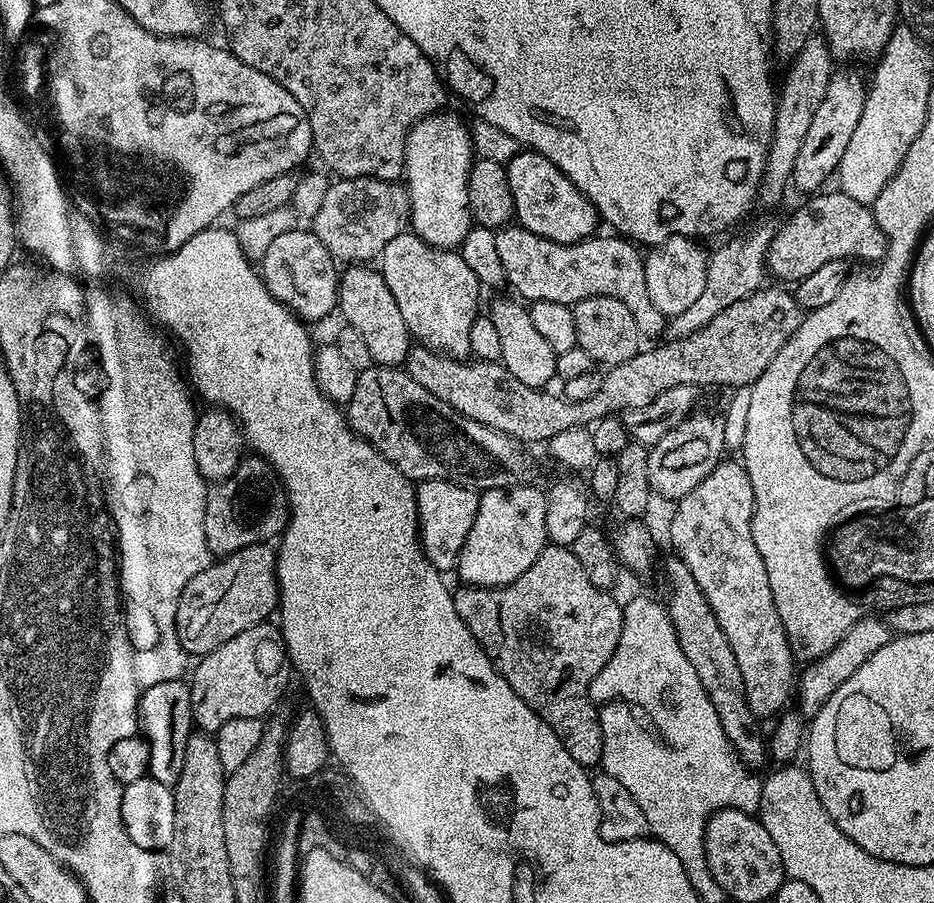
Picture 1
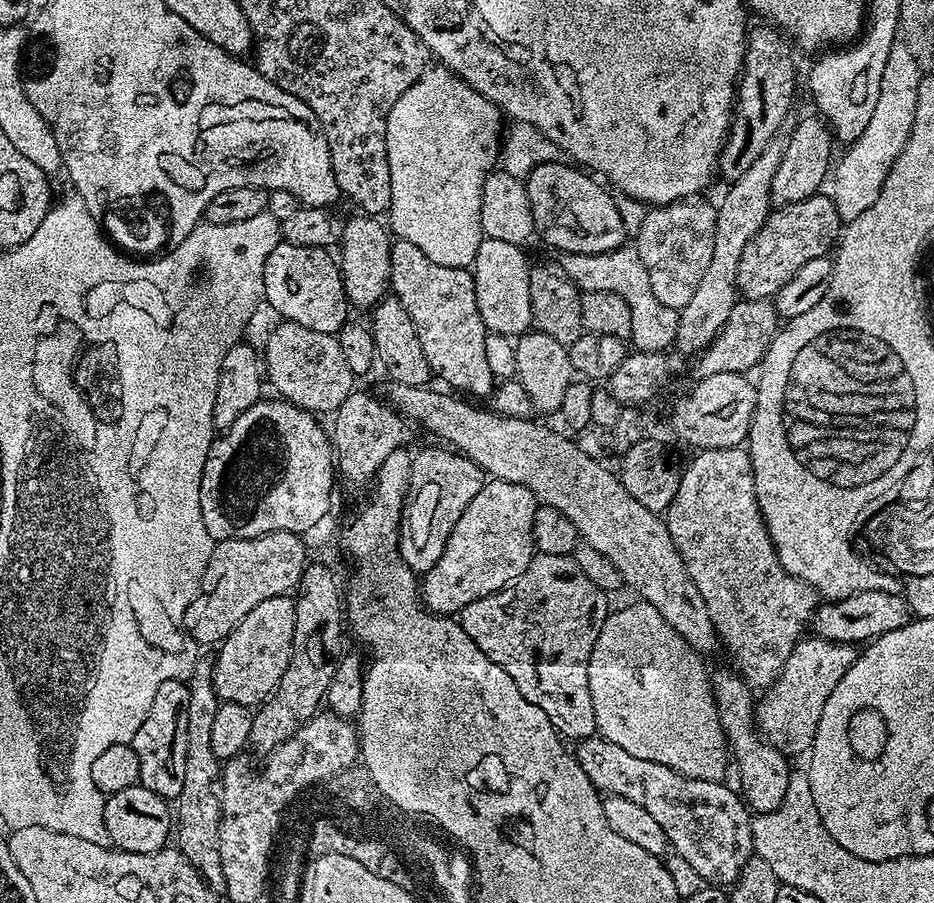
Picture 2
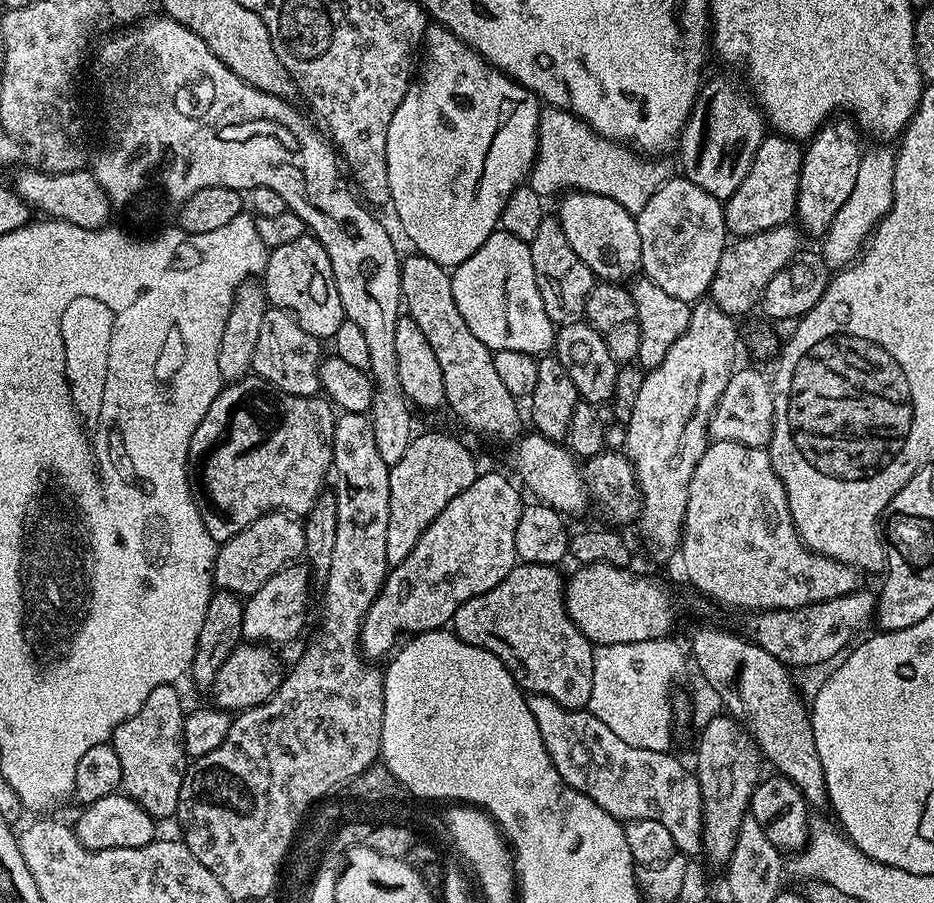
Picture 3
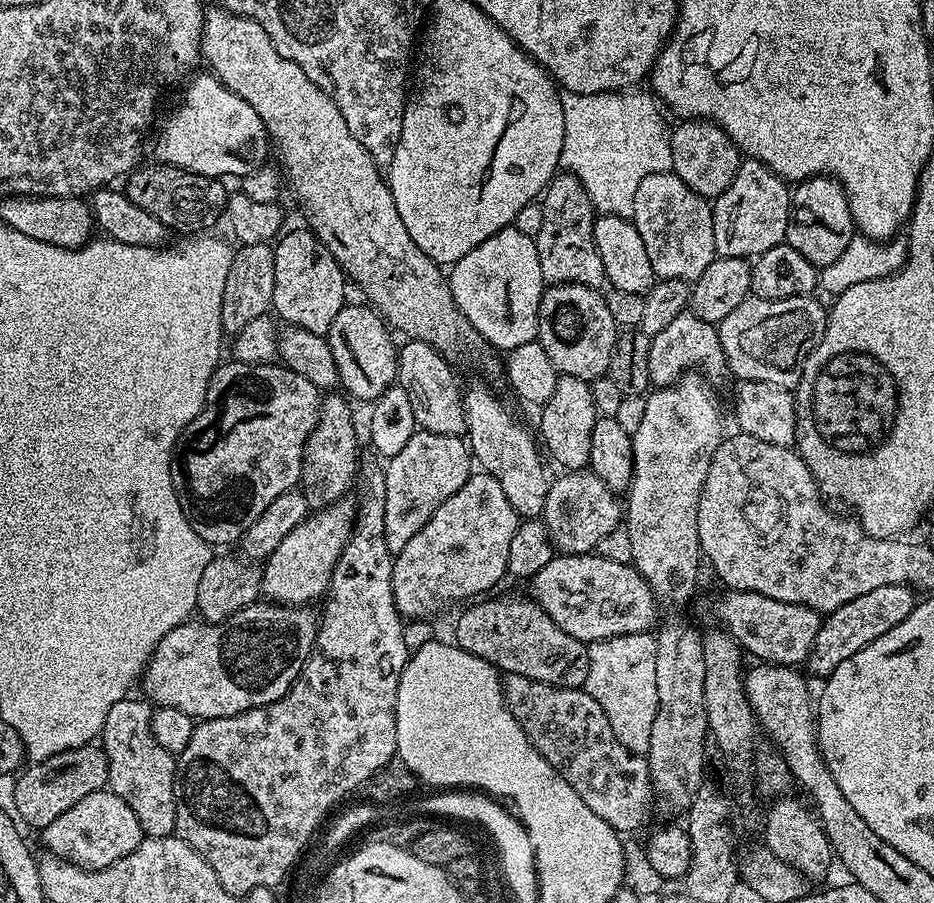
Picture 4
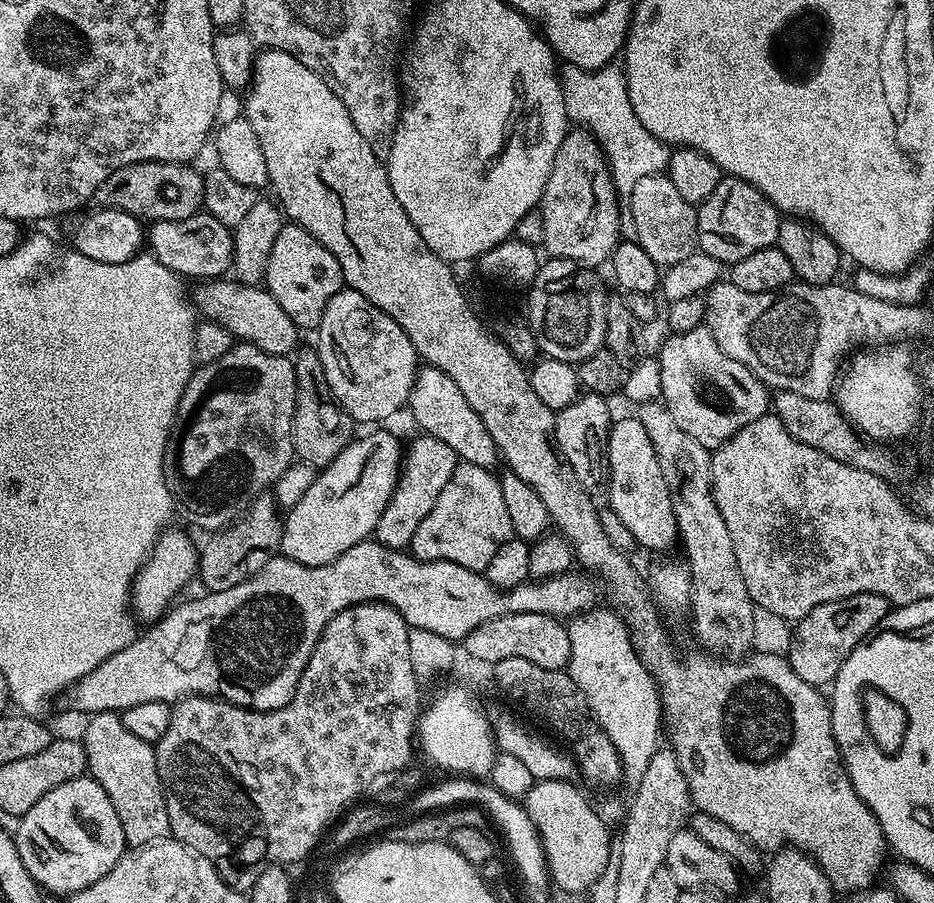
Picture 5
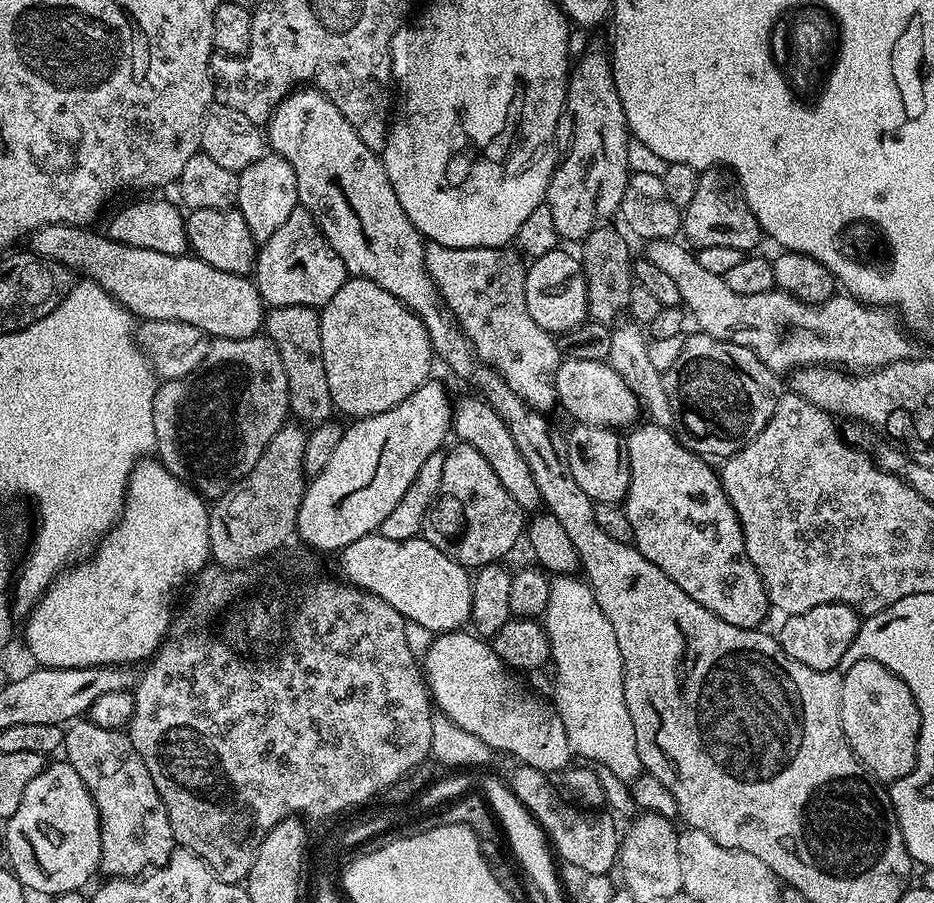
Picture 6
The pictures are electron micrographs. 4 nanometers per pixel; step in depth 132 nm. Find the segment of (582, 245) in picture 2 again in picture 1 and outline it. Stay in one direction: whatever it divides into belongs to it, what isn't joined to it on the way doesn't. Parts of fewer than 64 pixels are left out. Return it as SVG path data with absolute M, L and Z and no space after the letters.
M521 150L506 167L519 227L559 244L577 244L579 240L597 235L596 207L581 194L574 182L570 182L570 178L566 178L566 174L562 174L562 170L558 170L558 166L554 166L554 162L550 162L550 158Z

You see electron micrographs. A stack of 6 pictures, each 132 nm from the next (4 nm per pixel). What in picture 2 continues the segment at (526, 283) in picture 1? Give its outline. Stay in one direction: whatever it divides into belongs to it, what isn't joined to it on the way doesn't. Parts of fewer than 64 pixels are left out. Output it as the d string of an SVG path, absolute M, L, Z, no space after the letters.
M635 246L616 248L613 252L602 254L574 254L561 255L558 263L559 271L563 272L581 293L593 292L596 287L618 294L626 306L630 306L630 322L632 335L630 344L638 352L667 353L676 343L680 313L675 308L666 306L654 294L650 286L650 276L643 265L639 250Z

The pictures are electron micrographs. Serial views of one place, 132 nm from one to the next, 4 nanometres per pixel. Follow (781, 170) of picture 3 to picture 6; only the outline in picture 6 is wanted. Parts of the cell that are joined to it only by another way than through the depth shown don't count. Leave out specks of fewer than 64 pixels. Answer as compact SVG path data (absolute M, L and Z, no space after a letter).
M712 170L700 172L698 190L694 190L694 198L690 198L690 206L682 212L682 236L685 236L683 239L696 250L706 246L731 246L739 252L751 253L755 249L752 247L762 240L758 218L754 218L754 214L743 199L735 191L732 193L715 176L716 174Z

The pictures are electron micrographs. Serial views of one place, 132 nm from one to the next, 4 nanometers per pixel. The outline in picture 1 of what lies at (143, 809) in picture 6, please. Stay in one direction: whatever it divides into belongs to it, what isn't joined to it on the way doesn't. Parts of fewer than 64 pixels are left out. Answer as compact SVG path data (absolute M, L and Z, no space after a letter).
M183 679L158 682L140 696L138 724L150 746L148 775L152 779L175 786L182 774L182 758L186 758L186 742L194 731L192 719L192 690Z

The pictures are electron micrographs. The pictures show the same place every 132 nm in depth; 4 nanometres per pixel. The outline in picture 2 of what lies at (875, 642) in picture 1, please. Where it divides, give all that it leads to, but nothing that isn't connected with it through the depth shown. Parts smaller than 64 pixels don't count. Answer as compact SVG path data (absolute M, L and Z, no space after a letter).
M815 634L802 638L794 646L790 658L786 658L786 666L782 666L776 681L757 699L757 732L785 756L803 757L818 734L818 722L822 722L826 698L830 698L834 686L842 682L842 674L850 670L857 655L857 649L851 644L830 642Z

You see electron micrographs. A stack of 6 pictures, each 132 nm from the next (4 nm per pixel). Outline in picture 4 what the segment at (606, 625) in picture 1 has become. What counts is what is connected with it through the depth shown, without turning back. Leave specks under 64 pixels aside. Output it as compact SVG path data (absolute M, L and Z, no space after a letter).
M527 595L495 596L477 599L465 607L469 608L456 620L455 644L490 662L501 673L522 674L524 678L534 678L534 682L563 688L584 688L590 670L588 645L578 638L570 638L570 634Z

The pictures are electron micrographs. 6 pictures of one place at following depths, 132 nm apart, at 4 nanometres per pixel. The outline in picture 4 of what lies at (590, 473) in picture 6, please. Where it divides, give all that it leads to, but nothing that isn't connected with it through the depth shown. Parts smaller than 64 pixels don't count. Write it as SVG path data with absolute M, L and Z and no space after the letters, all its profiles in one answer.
M557 375L554 394L550 394L550 398L539 409L539 412L540 432L538 431L538 436L542 441L543 451L549 457L552 455L561 464L561 469L587 469L590 458L590 438L598 415L592 397L591 383L582 378Z

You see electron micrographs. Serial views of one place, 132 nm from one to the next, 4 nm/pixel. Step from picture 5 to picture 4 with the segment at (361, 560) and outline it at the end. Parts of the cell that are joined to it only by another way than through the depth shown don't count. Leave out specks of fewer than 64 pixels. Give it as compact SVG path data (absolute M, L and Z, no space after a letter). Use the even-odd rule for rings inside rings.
M556 554L553 555L553 558L550 562L546 562L546 566L542 566L542 570L538 570L538 574L534 574L530 578L530 585L531 584L531 599L535 600L538 606L542 606L542 610L546 610L546 614L550 614L550 618L554 618L554 622L558 622L558 626L562 626L562 630L566 630L566 634L570 634L570 638L578 638L583 642L583 644L590 645L596 640L618 638L622 634L652 632L653 629L657 627L656 607L658 607L658 601L656 599L656 595L652 592L652 587L646 582L646 578L642 578L642 574L632 564L610 562L610 558L602 558L601 556L597 556L595 554L589 554L587 556L562 556ZM257 602L246 606L242 610L238 610L230 618L226 618L217 624L207 622L199 622L200 624L192 624L193 622L185 622L179 624L174 630L166 633L158 642L158 646L152 651L152 656L148 659L148 663L144 666L144 674L142 677L142 685L144 684L143 695L156 708L173 708L174 710L182 710L186 714L192 716L193 721L213 720L214 718L230 718L237 716L243 712L249 712L255 708L264 708L267 704L273 704L281 700L289 690L292 689L292 683L300 677L300 671L303 670L304 664L308 661L308 655L312 652L312 648L316 644L316 625L318 623L317 613L308 606L293 606L288 603L277 602Z

